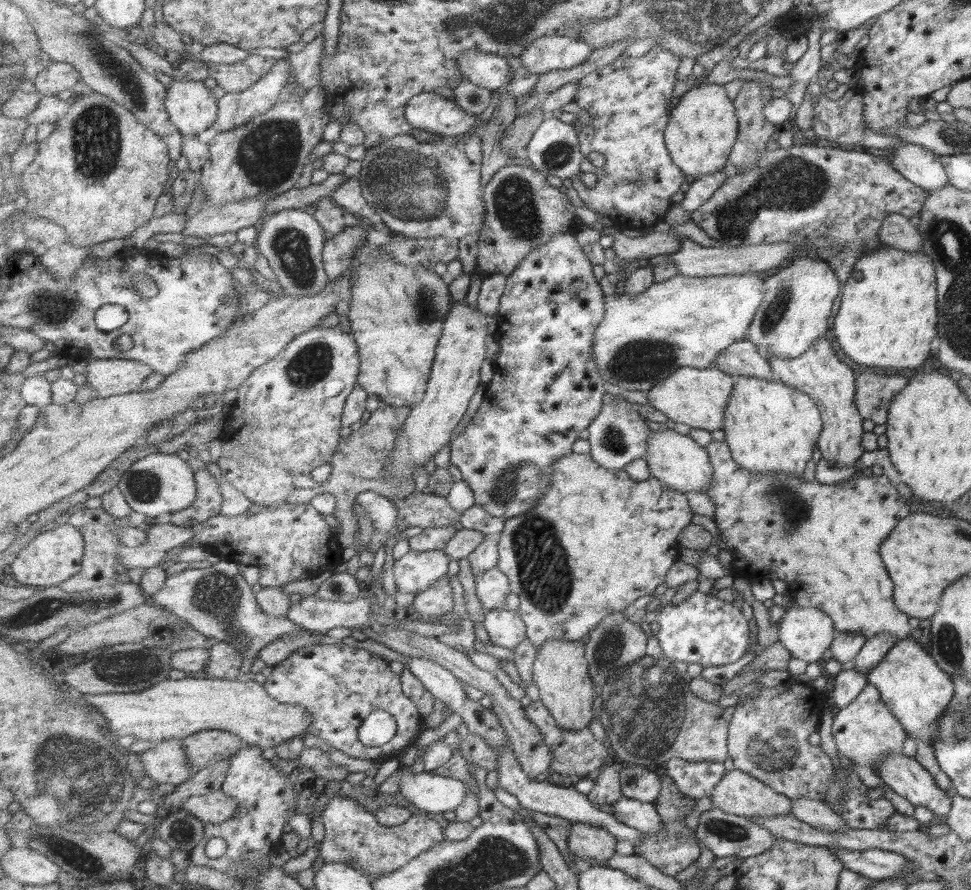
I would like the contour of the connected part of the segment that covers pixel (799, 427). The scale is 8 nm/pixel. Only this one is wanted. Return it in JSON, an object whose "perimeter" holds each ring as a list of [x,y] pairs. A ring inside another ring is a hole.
{"perimeter":[[[745,375],[733,377],[733,396],[729,396],[729,404],[724,408],[724,427],[721,429],[732,459],[749,472],[801,476],[821,432],[821,419],[813,401],[804,392],[779,379],[768,381]]]}

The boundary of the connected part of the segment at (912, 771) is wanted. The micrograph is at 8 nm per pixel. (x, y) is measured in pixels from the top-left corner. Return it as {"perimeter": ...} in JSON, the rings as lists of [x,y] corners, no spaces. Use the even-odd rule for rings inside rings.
{"perimeter":[[[887,756],[883,758],[883,762],[877,764],[877,770],[875,775],[884,782],[886,786],[889,786],[893,792],[896,792],[901,798],[905,798],[907,802],[910,802],[913,806],[921,805],[925,806],[927,810],[930,810],[935,817],[945,816],[946,812],[950,809],[950,799],[945,795],[945,791],[941,791],[935,785],[933,778],[914,760],[914,758],[908,758],[907,756]]]}

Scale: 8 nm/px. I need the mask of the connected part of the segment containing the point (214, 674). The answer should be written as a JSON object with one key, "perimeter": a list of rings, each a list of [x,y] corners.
{"perimeter":[[[213,641],[211,645],[211,660],[205,668],[205,675],[209,679],[239,680],[239,668],[245,664],[245,654],[241,653],[227,642]]]}

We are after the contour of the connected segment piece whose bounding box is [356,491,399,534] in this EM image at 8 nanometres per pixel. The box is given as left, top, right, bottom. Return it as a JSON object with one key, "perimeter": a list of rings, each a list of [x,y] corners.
{"perimeter":[[[364,492],[357,495],[356,500],[373,520],[374,528],[382,533],[390,533],[398,522],[398,508],[392,500],[375,492]]]}

